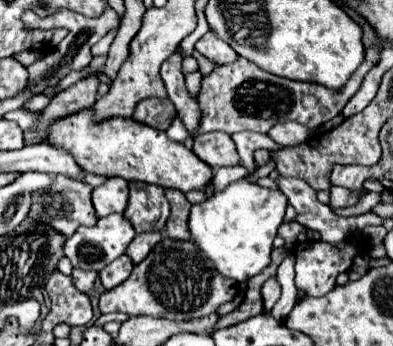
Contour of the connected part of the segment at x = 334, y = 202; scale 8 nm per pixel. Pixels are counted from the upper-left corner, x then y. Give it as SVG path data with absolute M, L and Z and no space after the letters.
M333 186L329 190L329 206L331 208L343 208L343 206L351 206L351 204L357 204L359 196L363 192L351 192L343 186Z

